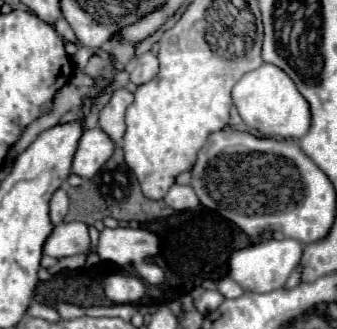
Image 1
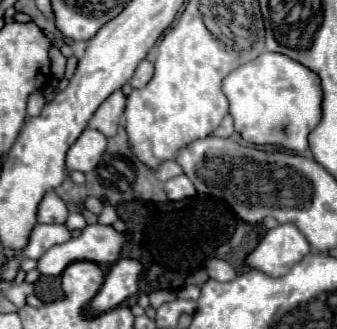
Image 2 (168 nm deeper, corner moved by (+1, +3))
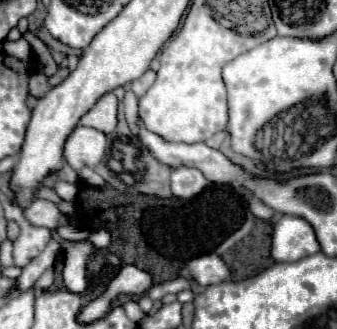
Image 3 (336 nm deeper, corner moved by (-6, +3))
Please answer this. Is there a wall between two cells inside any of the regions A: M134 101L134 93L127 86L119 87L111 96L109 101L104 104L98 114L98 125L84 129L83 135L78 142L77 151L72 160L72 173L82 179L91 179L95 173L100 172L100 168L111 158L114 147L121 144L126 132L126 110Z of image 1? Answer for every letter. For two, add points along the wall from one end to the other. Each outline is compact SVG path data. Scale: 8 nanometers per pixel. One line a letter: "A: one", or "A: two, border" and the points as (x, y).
A: two, border (98, 124), (107, 134), (116, 144)

